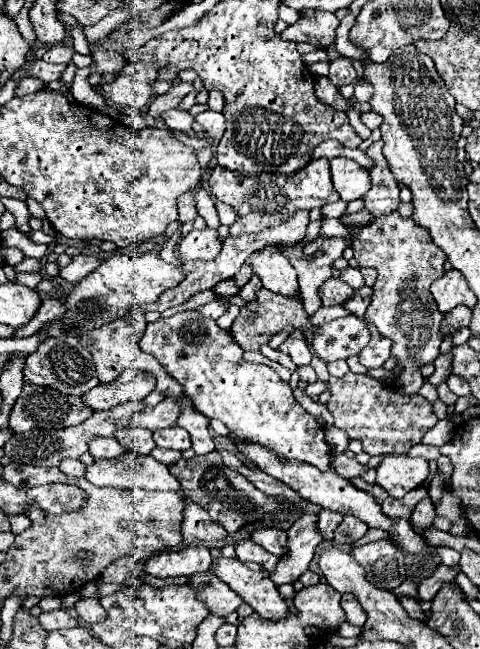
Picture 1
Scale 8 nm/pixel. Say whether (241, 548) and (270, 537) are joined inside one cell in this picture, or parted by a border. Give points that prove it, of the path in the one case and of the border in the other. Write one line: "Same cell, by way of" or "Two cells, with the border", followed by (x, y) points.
Two cells, with the border (252, 539), (255, 544), (262, 546), (267, 552), (277, 556), (278, 559)

